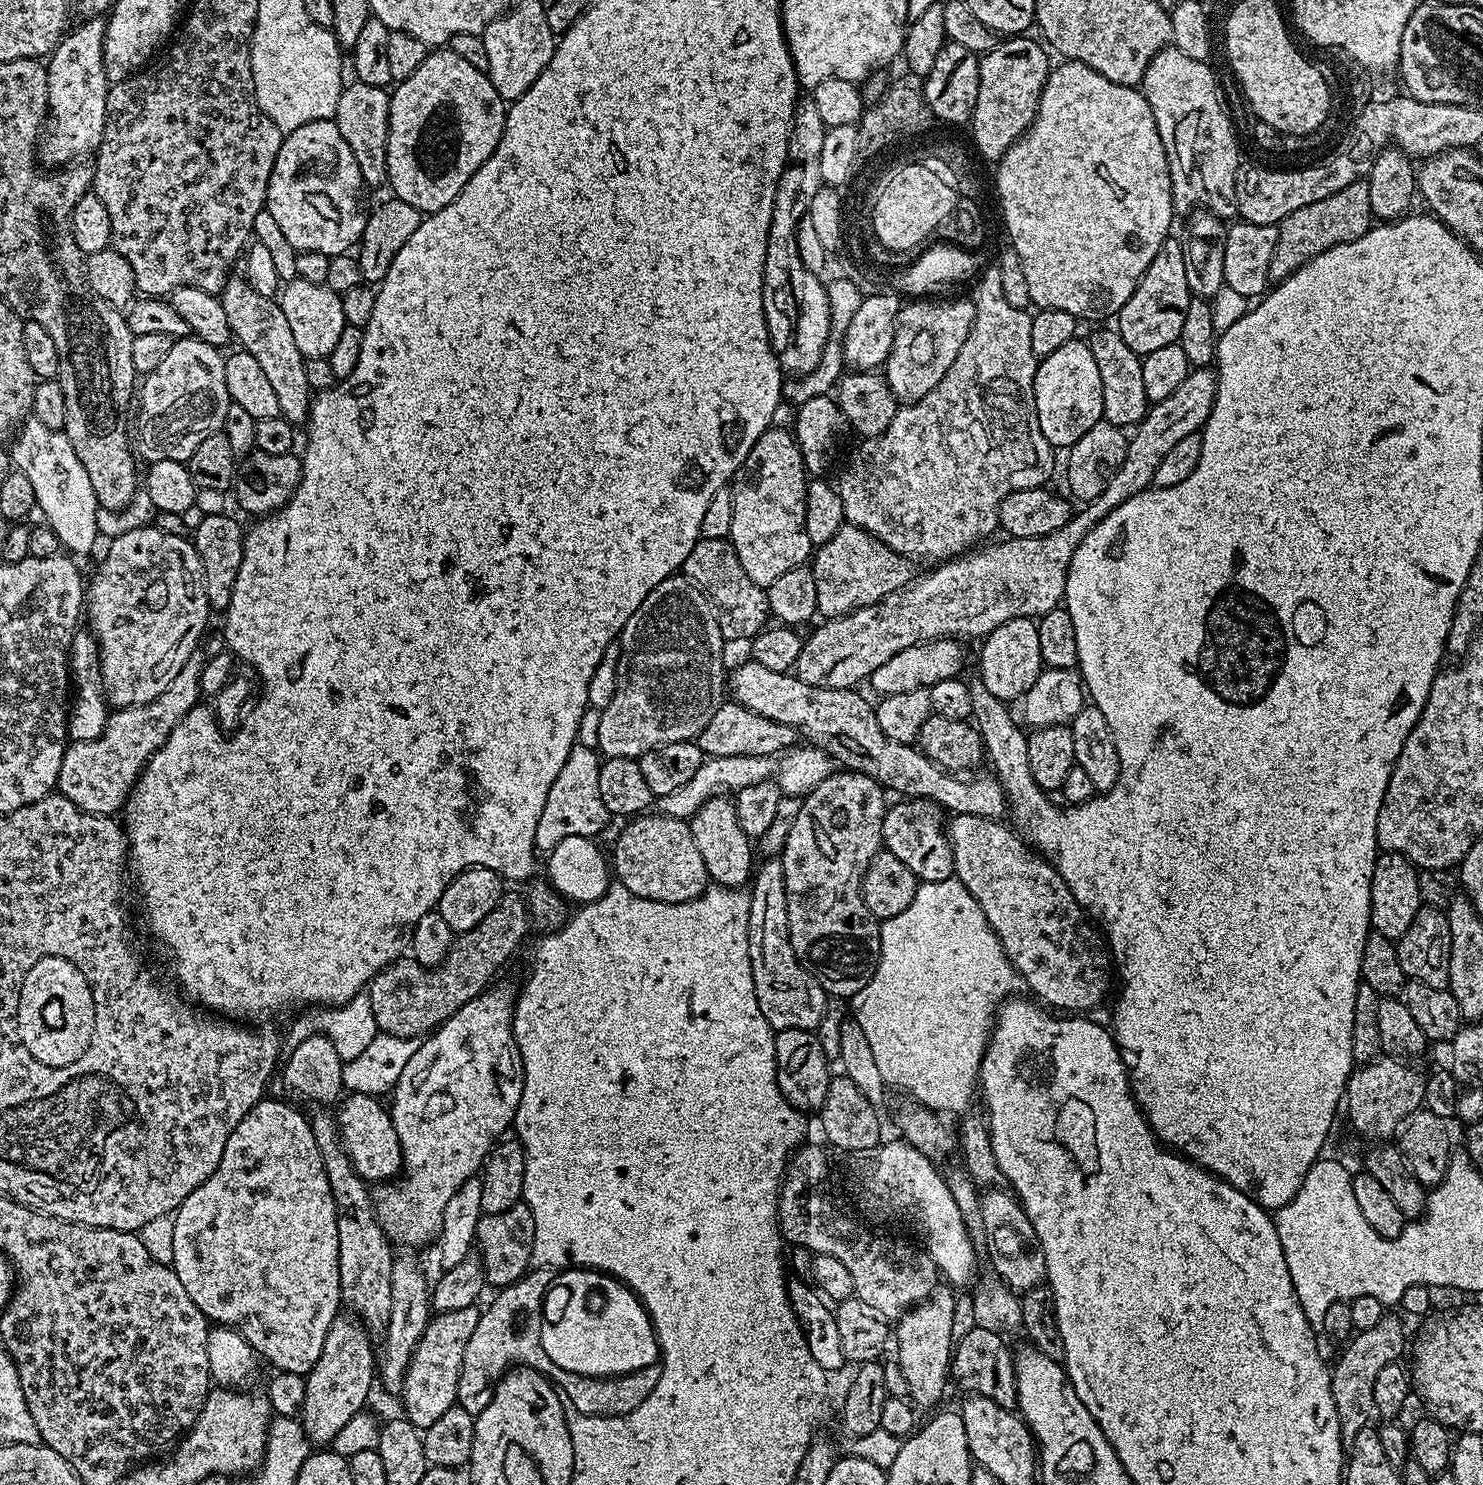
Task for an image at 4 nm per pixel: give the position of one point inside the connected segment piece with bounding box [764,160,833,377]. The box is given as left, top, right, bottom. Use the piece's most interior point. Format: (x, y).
(808, 312)

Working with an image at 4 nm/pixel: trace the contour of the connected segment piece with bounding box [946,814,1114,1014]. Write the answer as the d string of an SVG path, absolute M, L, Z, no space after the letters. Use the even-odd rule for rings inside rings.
M974 814L953 815L951 819L947 821L946 831L954 854L955 879L960 880L976 899L978 906L982 906L986 922L990 922L998 942L1002 942L1002 950L1020 973L1026 988L1028 984L1033 992L1031 995L1049 1009L1063 1010L1068 1014L1084 1014L1087 1008L1102 1003L1108 992L1108 983L1114 980L1114 961L1097 925L1080 907L1058 869L1033 851L1009 825L1008 829L1000 820Z

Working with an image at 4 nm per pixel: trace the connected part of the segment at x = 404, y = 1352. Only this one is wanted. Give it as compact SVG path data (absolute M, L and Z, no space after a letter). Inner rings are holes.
M408 1250L395 1257L390 1274L390 1322L384 1327L384 1345L378 1348L378 1380L388 1392L403 1393L404 1375L410 1358L422 1338L430 1319L430 1280L424 1277L420 1264Z

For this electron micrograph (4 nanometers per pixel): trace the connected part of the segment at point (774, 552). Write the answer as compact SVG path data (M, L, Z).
M770 426L754 442L750 454L742 462L736 475L730 481L730 491L734 502L734 522L730 522L730 534L738 554L738 562L742 562L742 570L750 574L755 584L770 585L774 578L786 574L786 570L807 565L814 552L810 542L810 534L806 534L806 494L810 476L805 471L803 456L796 442L795 435L788 428Z

